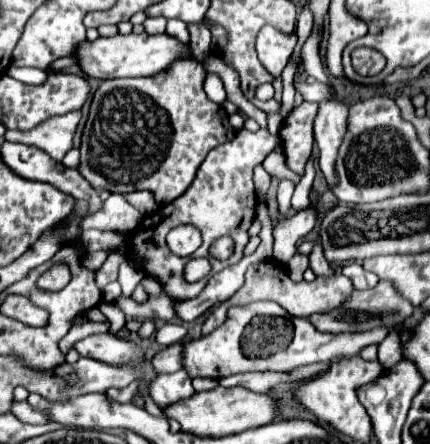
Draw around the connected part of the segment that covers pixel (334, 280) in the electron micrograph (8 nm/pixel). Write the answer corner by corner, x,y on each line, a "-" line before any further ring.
264,260
260,264
254,264
248,268
246,272
246,280
244,286
232,296
228,298
224,304
216,306
212,310
212,314
208,316
208,320
202,326
202,334
210,334
216,326
220,326
226,320
226,312
232,306
244,306
256,300
272,300
278,302
282,308
286,308
292,316
300,316
300,318
308,318
312,314
324,314
324,312
332,312
332,308
340,308
340,304
344,304
344,300
354,292
354,284
350,278
346,278
344,274
334,274
330,278
316,278
314,282
298,282
294,284
288,274
284,272
284,266
276,264
274,260

